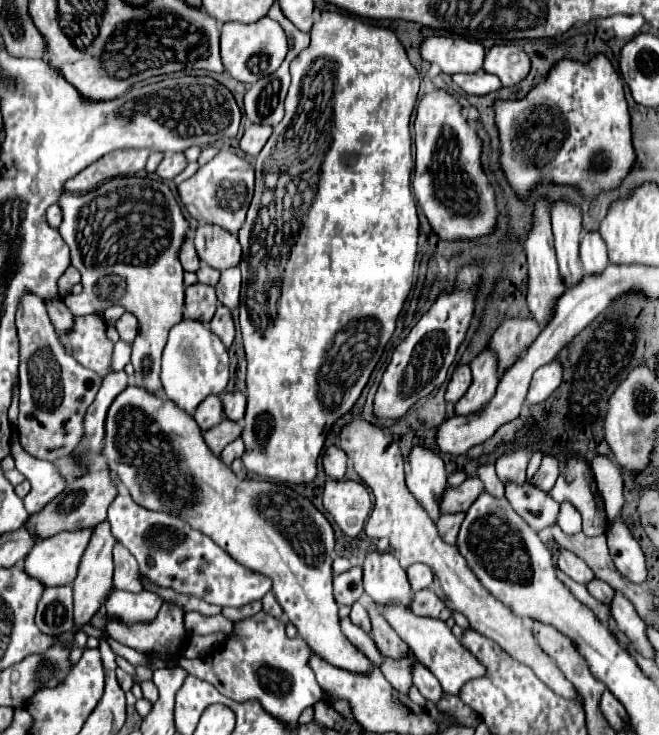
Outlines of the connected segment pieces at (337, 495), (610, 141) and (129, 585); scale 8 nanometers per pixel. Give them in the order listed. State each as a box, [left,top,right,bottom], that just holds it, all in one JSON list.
[[323,480,371,538],[495,54,635,196],[113,542,143,592]]

